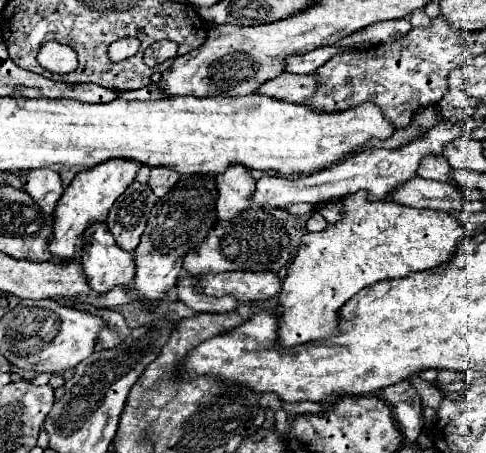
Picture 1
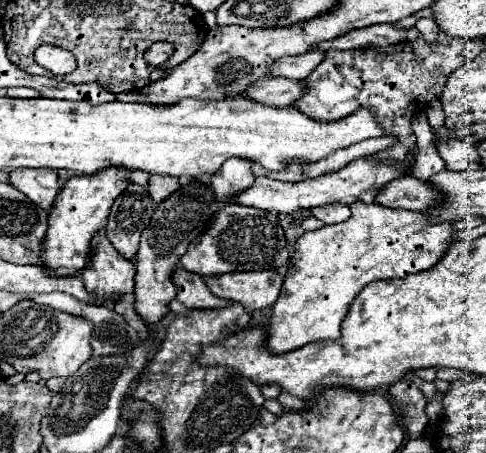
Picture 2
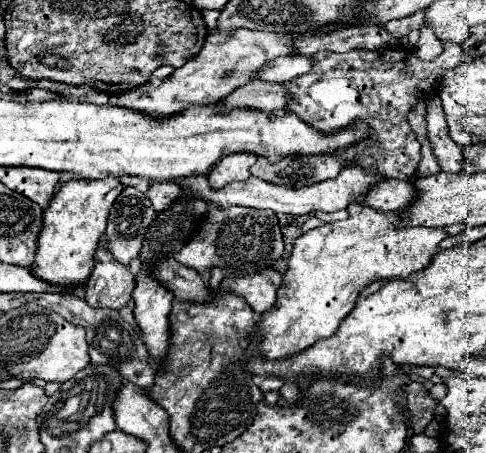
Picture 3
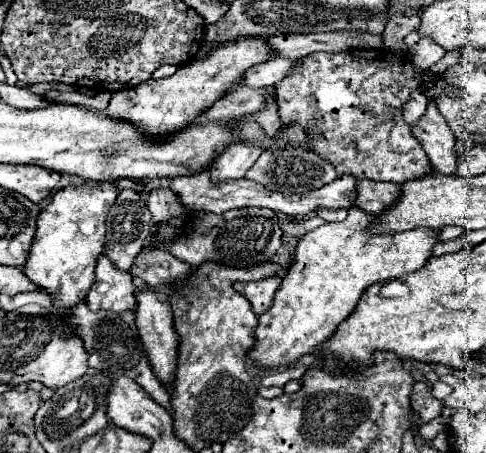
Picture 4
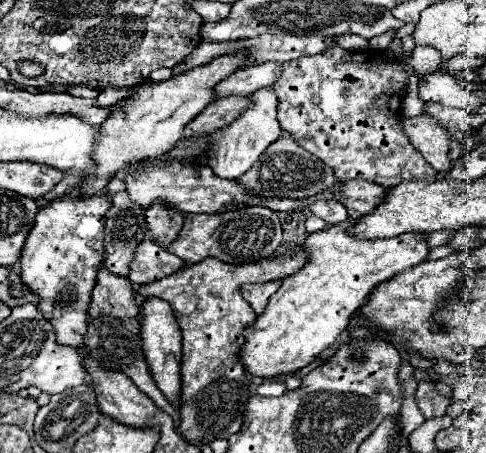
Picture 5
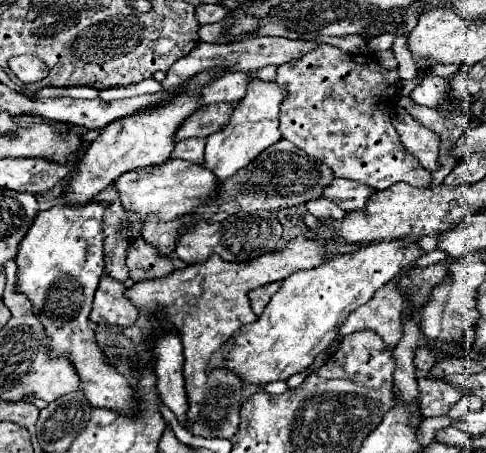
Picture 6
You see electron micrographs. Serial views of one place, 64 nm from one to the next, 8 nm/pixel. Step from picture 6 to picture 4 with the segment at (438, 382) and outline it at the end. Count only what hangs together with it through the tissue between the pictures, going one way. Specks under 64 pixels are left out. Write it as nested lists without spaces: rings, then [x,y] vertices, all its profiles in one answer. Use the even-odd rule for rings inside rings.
[[[416,382],[412,396],[410,396],[410,404],[412,408],[420,414],[420,424],[434,420],[436,416],[440,416],[444,402],[432,396],[432,388],[426,382]]]

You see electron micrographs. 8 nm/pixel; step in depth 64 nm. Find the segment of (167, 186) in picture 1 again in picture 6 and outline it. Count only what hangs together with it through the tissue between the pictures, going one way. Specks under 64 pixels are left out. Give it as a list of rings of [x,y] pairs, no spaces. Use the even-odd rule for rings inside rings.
[[[148,218],[148,222],[142,228],[142,238],[152,244],[154,248],[158,248],[160,256],[168,256],[174,252],[176,246],[176,234],[178,234],[178,220],[170,220],[170,222],[158,222]]]

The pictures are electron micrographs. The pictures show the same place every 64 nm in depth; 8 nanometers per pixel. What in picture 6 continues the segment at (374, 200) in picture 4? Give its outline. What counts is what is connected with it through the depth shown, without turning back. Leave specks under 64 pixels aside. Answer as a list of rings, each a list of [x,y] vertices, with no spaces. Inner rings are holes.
[[[334,178],[322,192],[324,198],[332,200],[346,212],[362,210],[370,194],[374,194],[374,190],[370,190],[368,186],[354,180],[342,180],[342,178]]]

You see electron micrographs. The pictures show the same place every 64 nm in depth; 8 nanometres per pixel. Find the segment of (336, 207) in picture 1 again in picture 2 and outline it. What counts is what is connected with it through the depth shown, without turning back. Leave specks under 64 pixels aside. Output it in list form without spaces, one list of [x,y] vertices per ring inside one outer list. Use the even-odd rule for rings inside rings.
[[[344,206],[344,208],[312,208],[312,216],[322,220],[324,224],[336,224],[336,222],[344,222],[350,216],[350,210],[348,210],[348,206]]]

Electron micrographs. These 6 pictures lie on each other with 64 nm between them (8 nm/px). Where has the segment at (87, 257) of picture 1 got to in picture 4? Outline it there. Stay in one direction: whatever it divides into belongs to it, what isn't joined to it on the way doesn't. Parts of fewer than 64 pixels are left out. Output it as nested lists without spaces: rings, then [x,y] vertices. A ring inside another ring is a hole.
[[[104,254],[98,258],[96,282],[88,292],[88,308],[92,312],[112,310],[118,314],[136,308],[132,276],[112,268],[112,262]]]

